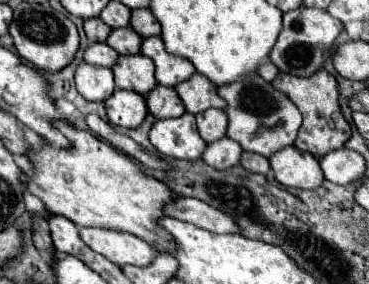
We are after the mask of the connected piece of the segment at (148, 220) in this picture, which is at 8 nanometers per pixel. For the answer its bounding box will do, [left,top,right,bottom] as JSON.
[26,122,178,252]

